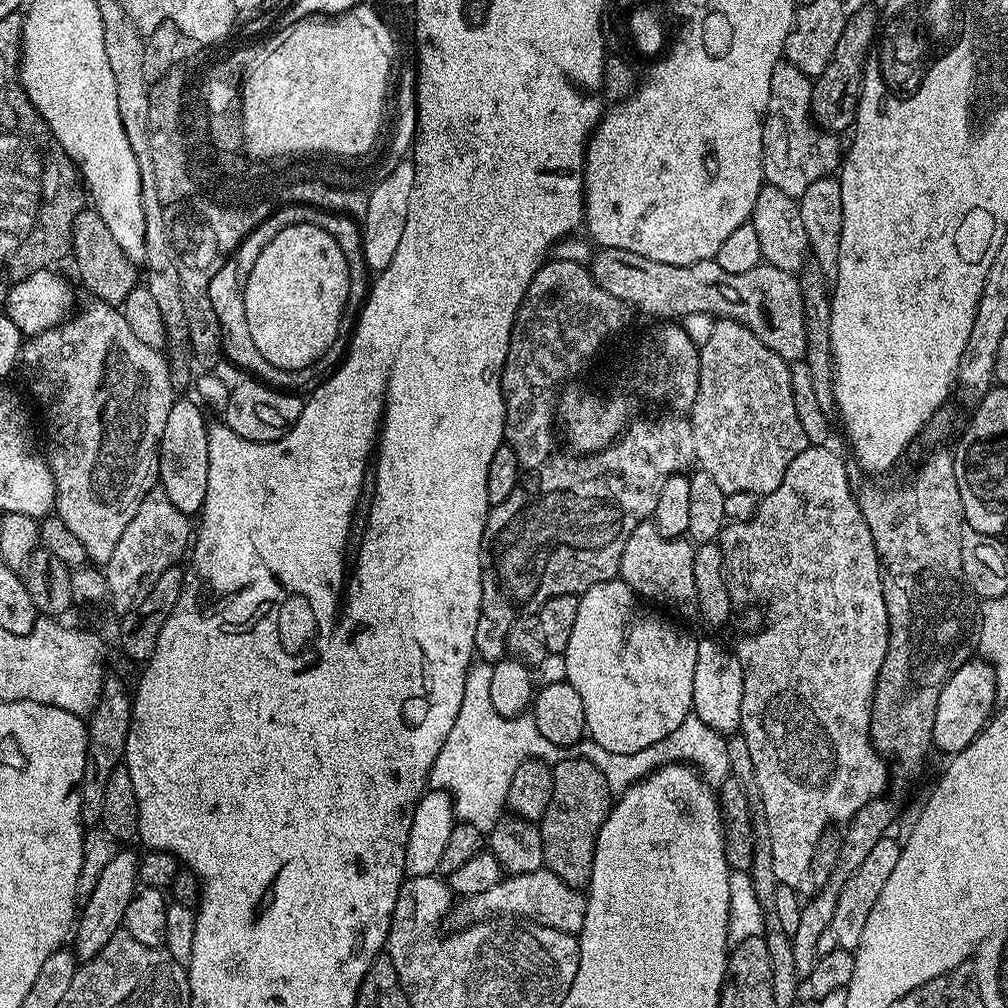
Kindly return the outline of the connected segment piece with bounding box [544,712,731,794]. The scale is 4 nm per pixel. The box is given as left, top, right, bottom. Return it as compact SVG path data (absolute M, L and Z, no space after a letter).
M689 713L687 718L678 726L673 733L668 734L666 738L654 746L646 747L644 750L634 751L630 755L616 755L605 747L599 746L598 743L585 738L576 744L572 744L568 749L554 746L551 742L544 741L544 752L552 752L558 761L567 759L582 759L598 766L603 776L607 780L614 794L624 792L630 785L639 780L643 780L649 772L655 772L664 764L689 762L692 763L700 772L706 781L714 788L719 787L728 775L731 775L729 766L729 754L726 751L726 738L723 733L718 733L712 727L707 726L695 713Z

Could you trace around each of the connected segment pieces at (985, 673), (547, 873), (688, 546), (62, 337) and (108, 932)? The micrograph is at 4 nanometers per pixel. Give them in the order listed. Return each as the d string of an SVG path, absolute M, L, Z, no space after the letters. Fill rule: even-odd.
M983 658L966 661L946 682L942 694L938 694L938 710L934 710L932 748L935 751L955 754L966 750L970 742L984 729L997 707L996 679L992 665Z
M546 866L530 874L505 875L497 884L490 886L490 890L482 890L482 894L459 904L450 912L450 920L453 920L456 926L466 926L493 918L519 918L524 922L578 934L586 918L585 893L562 882L562 878L558 878L558 874L554 874Z
M645 522L630 534L622 550L618 576L626 582L626 586L632 588L641 601L661 609L669 608L673 617L695 617L698 613L698 589L694 586L695 553L696 548L691 540L664 536L657 530L655 523Z
M88 303L92 304L86 305L80 313L77 311L75 315L65 320L63 324L59 324L58 327L25 339L24 346L20 350L18 372L19 375L24 375L24 384L28 387L29 394L36 399L37 406L44 411L44 424L48 427L46 459L56 487L55 515L60 516L62 522L66 522L66 527L78 537L78 541L82 542L88 560L93 565L106 566L110 562L110 554L114 554L118 541L122 539L122 533L126 531L126 526L130 526L130 522L134 522L134 514L138 514L138 506L142 506L142 498L146 498L146 494L150 494L150 490L157 487L160 479L160 439L162 438L162 430L166 430L166 418L170 414L174 389L170 382L169 361L165 357L163 360L157 349L146 346L146 342L141 342L135 336L134 330L130 330L129 324L126 323L123 311L111 304Z
M118 850L114 854L110 866L106 866L106 870L102 870L90 898L83 901L74 925L74 941L76 940L74 951L77 961L83 962L94 958L98 954L98 950L102 950L102 946L106 946L106 942L110 942L110 938L114 938L114 934L123 929L126 920L126 906L130 906L134 894L138 891L139 865L140 856L137 853Z

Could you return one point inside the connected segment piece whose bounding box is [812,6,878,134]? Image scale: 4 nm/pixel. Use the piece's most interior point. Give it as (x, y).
(835, 94)

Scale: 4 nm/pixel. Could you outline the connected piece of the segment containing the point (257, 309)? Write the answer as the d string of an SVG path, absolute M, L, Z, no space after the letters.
M288 224L282 230L278 230L278 234L274 234L274 238L270 238L270 242L266 242L266 246L262 250L262 254L258 254L258 262L254 262L254 270L250 270L250 274L243 281L243 296L246 310L246 323L250 326L251 337L254 338L254 346L258 346L259 353L273 362L274 366L280 367L282 370L302 370L304 365L314 363L316 359L322 358L332 344L337 342L339 334L339 323L342 322L344 308L347 306L347 295L350 291L350 270L346 262L346 254L342 254L338 242L334 242L334 238L330 238L330 234L326 234L326 230L322 230L313 224Z

